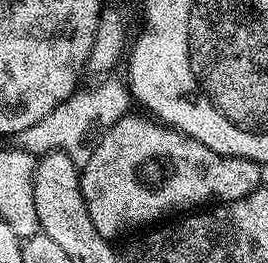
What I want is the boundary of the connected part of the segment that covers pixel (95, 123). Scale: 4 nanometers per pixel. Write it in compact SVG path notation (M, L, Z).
M98 80L85 90L79 88L65 98L44 120L24 128L16 135L17 145L26 150L31 156L51 154L53 150L62 150L72 160L76 167L84 167L94 151L94 144L105 134L106 129L116 120L120 120L131 109L132 95L127 83L106 82L110 80Z

